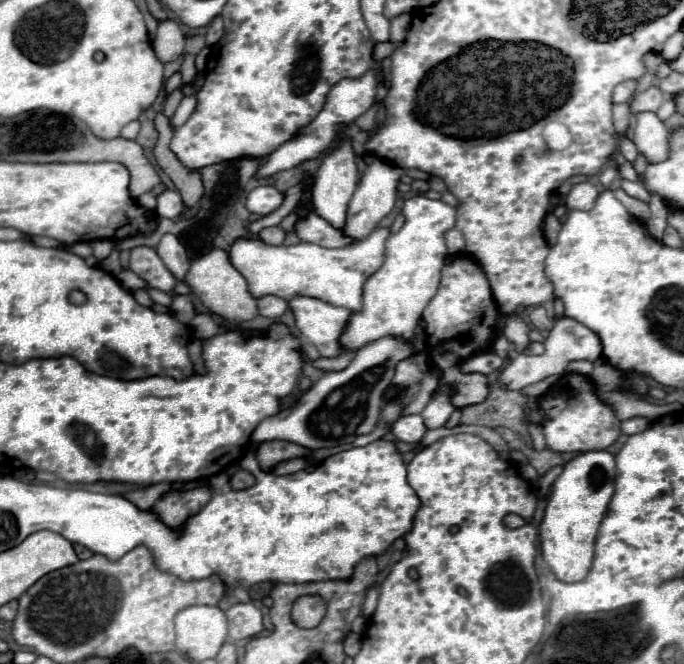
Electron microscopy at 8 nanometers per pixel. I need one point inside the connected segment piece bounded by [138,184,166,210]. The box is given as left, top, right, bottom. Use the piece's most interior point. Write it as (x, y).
(149, 199)

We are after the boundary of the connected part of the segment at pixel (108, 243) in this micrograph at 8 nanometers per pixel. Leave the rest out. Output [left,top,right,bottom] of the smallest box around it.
[92,240,114,262]

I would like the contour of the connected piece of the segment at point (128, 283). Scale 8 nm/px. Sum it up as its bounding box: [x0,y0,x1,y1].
[118,270,146,292]

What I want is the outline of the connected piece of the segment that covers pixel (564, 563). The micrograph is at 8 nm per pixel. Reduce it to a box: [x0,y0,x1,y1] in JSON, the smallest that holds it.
[540,450,614,582]

